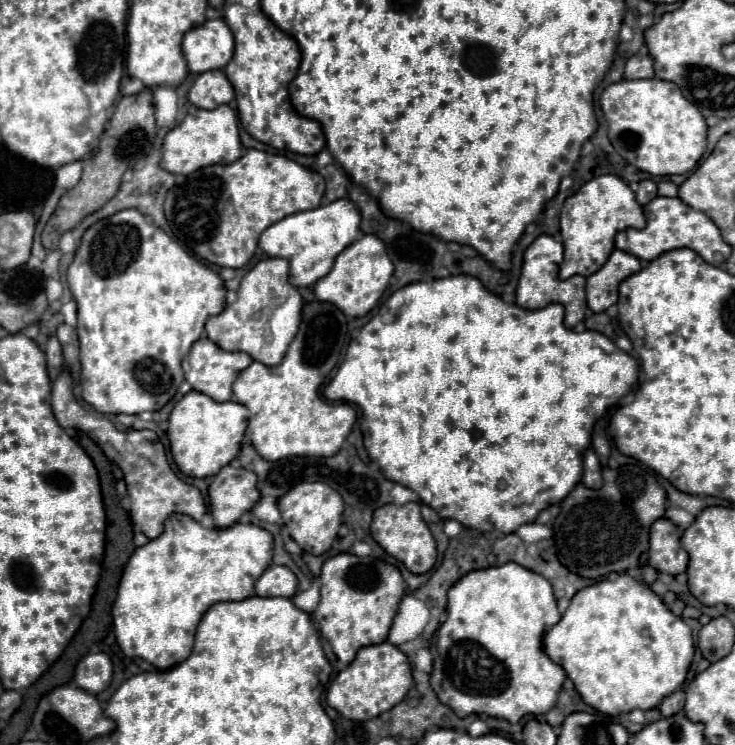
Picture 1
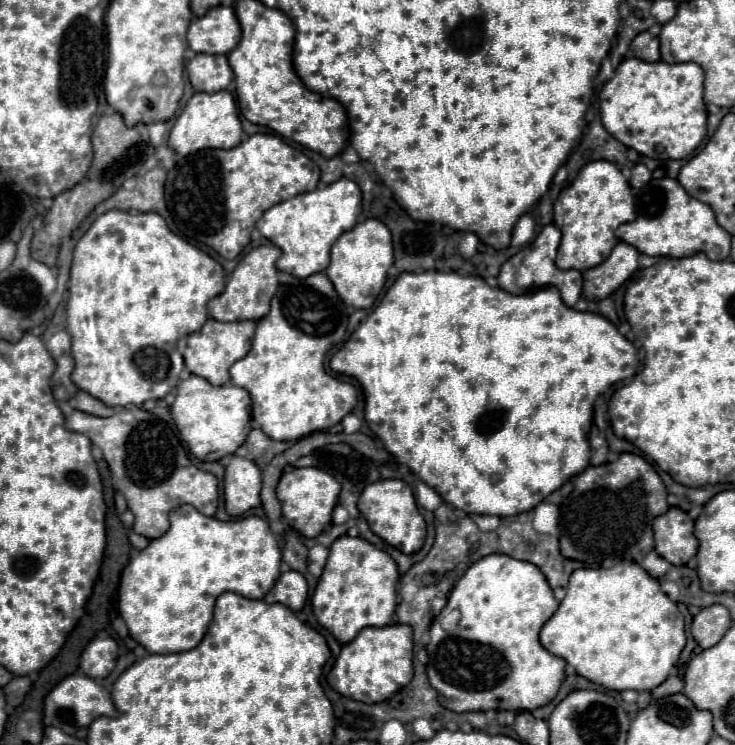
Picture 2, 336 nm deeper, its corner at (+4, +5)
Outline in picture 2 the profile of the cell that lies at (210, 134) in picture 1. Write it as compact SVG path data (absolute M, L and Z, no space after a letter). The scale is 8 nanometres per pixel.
M218 91L214 95L208 93L194 93L182 113L178 115L170 137L168 145L178 153L178 155L190 155L200 149L232 149L242 141L242 125L238 119L238 109L236 101L230 91Z

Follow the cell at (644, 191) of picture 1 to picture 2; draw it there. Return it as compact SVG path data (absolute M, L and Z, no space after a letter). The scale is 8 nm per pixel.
M636 163L636 165L632 167L632 179L630 179L630 185L632 185L634 189L642 189L648 181L650 181L650 171L646 169L646 165Z

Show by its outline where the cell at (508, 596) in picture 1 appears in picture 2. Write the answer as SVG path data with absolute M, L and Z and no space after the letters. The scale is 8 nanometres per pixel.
M492 553L470 565L450 591L446 607L430 627L430 643L426 645L430 655L426 671L430 685L438 691L438 701L456 713L488 709L534 711L542 705L548 705L560 689L566 661L548 653L540 645L538 633L556 609L558 601L554 599L546 577L536 565L502 553Z

